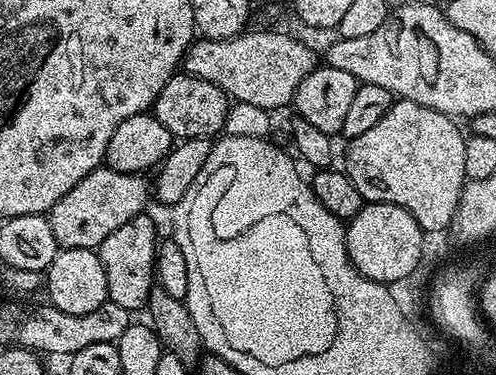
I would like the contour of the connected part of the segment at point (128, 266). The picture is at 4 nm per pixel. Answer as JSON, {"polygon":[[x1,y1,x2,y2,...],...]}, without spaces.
{"polygon":[[144,213,125,221,121,229,113,229,105,241,98,245,101,265,105,265,105,281,109,281,108,300,128,313,142,312,147,305,147,298,155,281,155,249,161,235,155,232,155,223]]}

